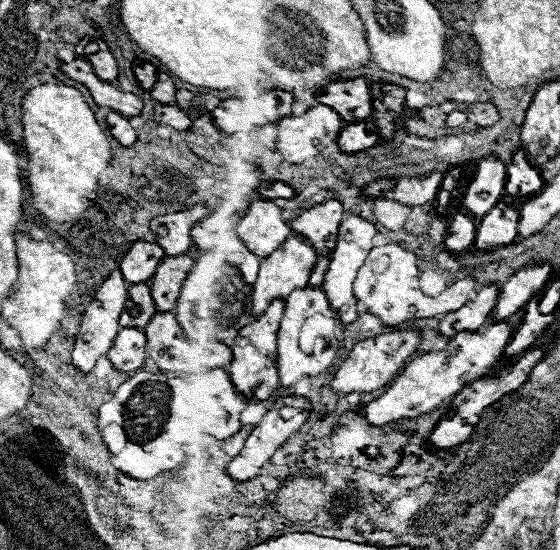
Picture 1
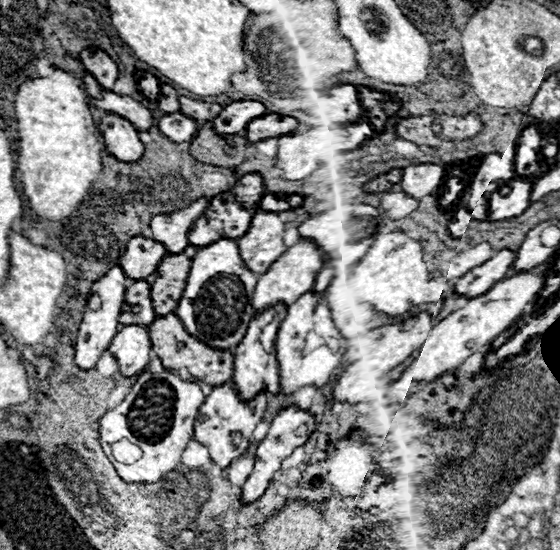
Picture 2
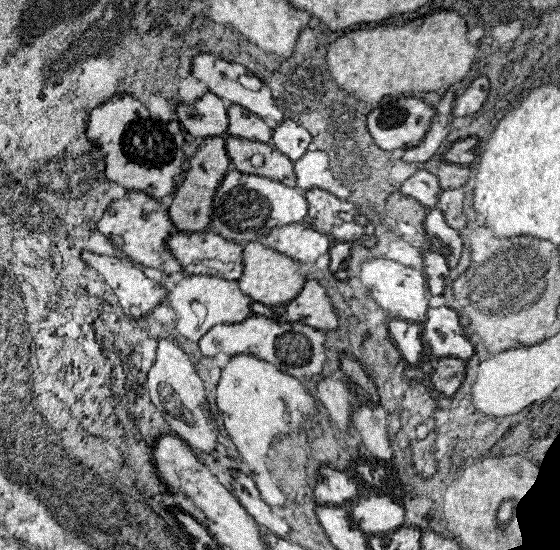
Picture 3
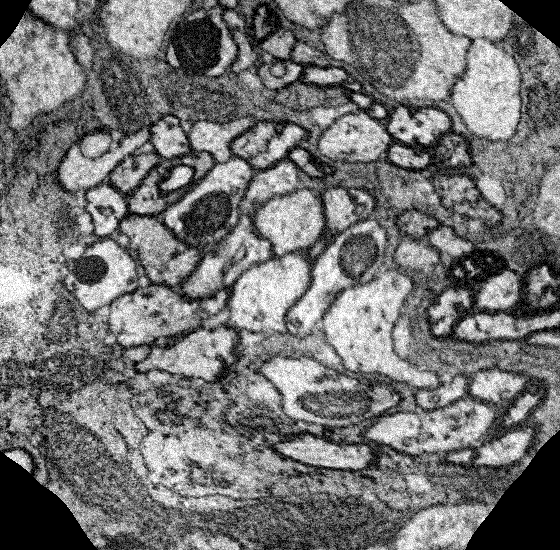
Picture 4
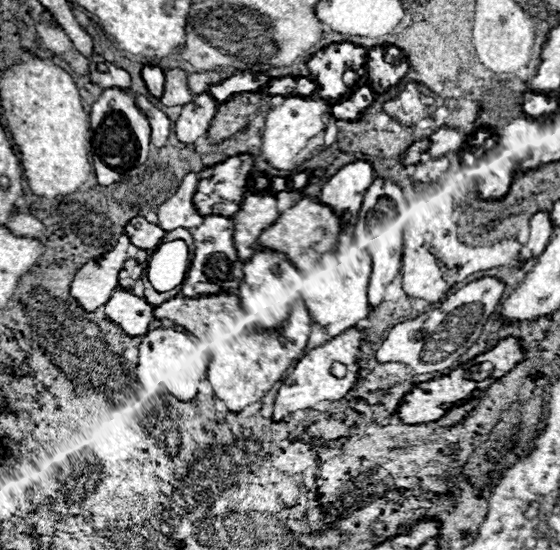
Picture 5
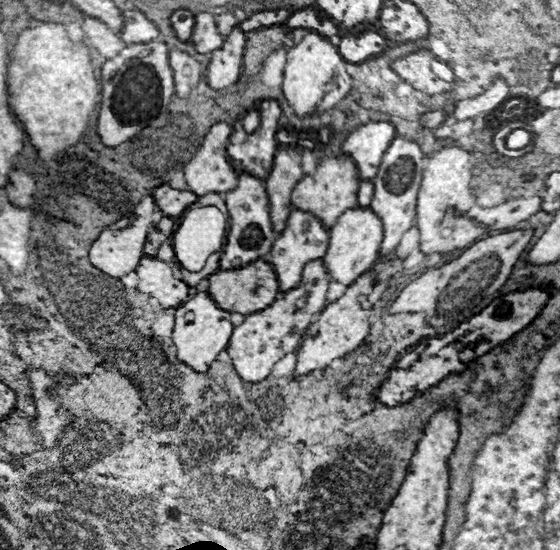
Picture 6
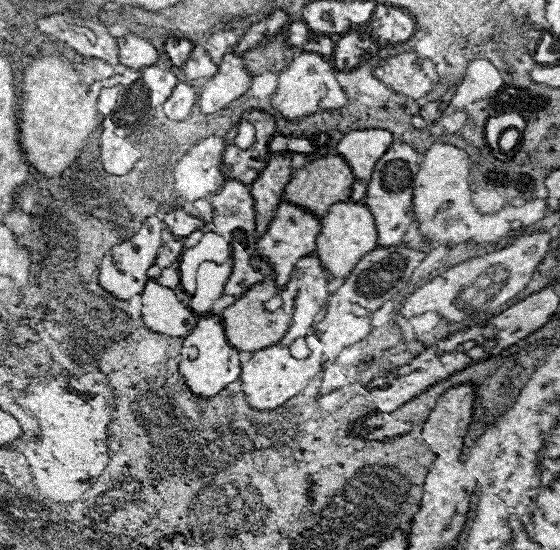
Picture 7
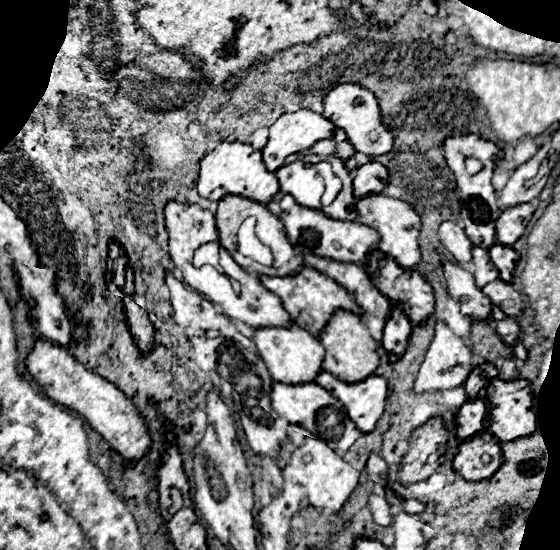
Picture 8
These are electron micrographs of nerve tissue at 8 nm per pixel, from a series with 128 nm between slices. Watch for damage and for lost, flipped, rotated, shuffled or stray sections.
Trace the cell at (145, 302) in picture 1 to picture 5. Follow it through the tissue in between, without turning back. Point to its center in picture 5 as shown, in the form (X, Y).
(132, 271)

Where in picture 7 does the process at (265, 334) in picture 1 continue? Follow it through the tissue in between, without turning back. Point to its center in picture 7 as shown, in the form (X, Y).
(293, 234)

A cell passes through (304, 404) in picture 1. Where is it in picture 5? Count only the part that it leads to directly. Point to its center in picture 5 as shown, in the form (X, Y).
(312, 383)

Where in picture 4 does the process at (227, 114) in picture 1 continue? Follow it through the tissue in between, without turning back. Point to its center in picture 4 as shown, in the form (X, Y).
(334, 77)

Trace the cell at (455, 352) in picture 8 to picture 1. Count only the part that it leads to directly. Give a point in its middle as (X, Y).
(303, 137)

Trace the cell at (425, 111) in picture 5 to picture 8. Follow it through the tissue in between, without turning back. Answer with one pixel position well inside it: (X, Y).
(428, 439)

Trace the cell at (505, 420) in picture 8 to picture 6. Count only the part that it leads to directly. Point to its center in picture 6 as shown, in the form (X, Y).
(347, 7)

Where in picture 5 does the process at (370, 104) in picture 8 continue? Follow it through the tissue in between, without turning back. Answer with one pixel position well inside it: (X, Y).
(95, 282)

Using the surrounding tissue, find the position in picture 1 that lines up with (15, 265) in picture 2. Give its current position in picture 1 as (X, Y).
(17, 261)

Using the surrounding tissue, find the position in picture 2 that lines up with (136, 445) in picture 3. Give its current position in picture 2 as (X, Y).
(452, 362)

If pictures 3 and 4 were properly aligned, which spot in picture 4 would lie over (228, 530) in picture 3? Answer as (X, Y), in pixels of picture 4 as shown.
(434, 440)

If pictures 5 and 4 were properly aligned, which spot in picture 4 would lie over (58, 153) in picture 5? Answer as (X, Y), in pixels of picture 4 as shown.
(141, 8)

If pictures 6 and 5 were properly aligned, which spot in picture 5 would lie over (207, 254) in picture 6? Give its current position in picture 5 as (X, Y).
(176, 277)

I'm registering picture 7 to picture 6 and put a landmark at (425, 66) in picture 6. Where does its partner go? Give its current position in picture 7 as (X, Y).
(411, 75)

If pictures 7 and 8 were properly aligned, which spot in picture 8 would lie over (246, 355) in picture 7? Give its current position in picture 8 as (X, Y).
(210, 202)

